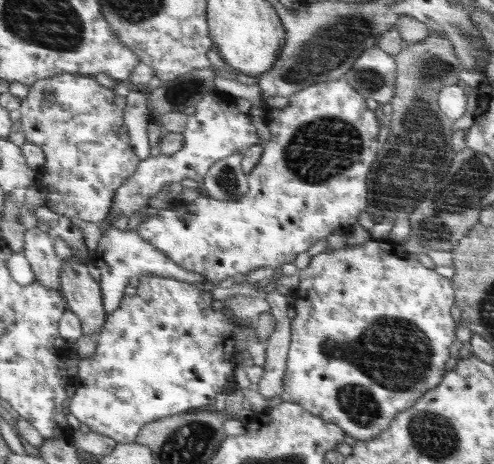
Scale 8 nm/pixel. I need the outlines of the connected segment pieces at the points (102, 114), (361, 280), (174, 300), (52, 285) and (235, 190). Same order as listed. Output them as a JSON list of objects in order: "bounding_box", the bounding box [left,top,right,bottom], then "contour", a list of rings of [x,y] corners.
[{"bounding_box":[16,74,140,222],"contour":[[[62,74],[58,76],[53,76],[48,79],[40,79],[37,80],[34,84],[29,86],[29,93],[21,100],[21,105],[19,106],[21,118],[19,119],[16,127],[21,128],[22,132],[25,134],[25,140],[28,142],[32,142],[32,144],[37,144],[44,152],[45,152],[45,166],[40,171],[40,186],[44,188],[44,190],[40,190],[45,196],[45,206],[48,206],[50,210],[61,214],[62,216],[66,216],[69,219],[75,216],[80,220],[85,220],[86,222],[102,222],[107,216],[109,216],[109,212],[111,211],[111,204],[114,203],[115,193],[117,189],[121,187],[124,183],[124,180],[128,180],[129,176],[133,174],[134,171],[137,170],[136,166],[140,166],[140,158],[136,158],[135,152],[130,150],[131,144],[126,144],[126,142],[122,142],[120,140],[120,136],[118,136],[118,130],[120,130],[120,126],[122,126],[122,108],[119,108],[114,104],[114,94],[108,90],[107,87],[100,85],[94,75],[84,75],[84,74]]]},{"bounding_box":[282,238,456,441],"contour":[[[373,238],[364,244],[329,249],[324,253],[316,254],[311,258],[308,266],[298,270],[297,273],[298,288],[291,290],[291,296],[295,298],[292,306],[296,315],[291,319],[291,343],[287,354],[287,369],[282,378],[283,390],[302,408],[342,428],[346,435],[352,436],[356,441],[373,439],[386,431],[398,412],[408,410],[410,406],[414,406],[420,396],[441,384],[446,360],[450,358],[448,348],[454,342],[454,330],[456,330],[456,322],[450,316],[450,306],[454,304],[453,282],[450,282],[447,277],[442,278],[442,275],[436,273],[434,269],[424,268],[416,260],[416,254],[408,253],[400,243]]]},{"bounding_box":[70,272,236,444],"contour":[[[149,272],[140,276],[134,290],[136,294],[123,296],[120,306],[105,318],[94,356],[80,360],[78,375],[72,379],[76,391],[70,400],[70,414],[91,432],[113,438],[117,444],[135,443],[146,424],[184,413],[188,408],[200,410],[200,406],[214,404],[216,396],[232,388],[236,354],[230,312],[212,309],[214,299],[210,291]]]},{"bounding_box":[21,227,62,290],"contour":[[[38,227],[29,229],[21,253],[31,266],[34,278],[50,290],[61,290],[62,260],[54,252],[54,239]]]},{"bounding_box":[201,152,249,202],"contour":[[[242,152],[219,160],[201,183],[202,192],[222,202],[232,202],[249,192],[248,175],[241,168]]]}]

